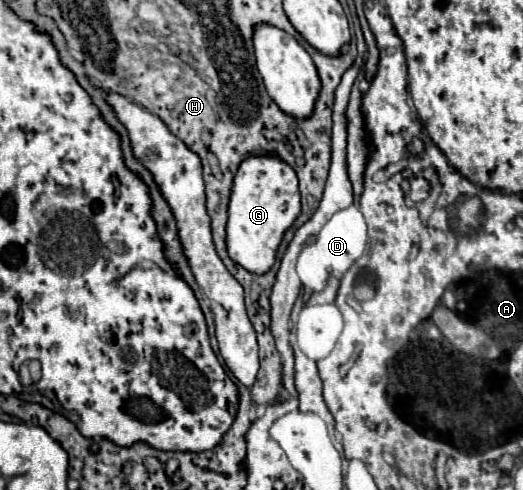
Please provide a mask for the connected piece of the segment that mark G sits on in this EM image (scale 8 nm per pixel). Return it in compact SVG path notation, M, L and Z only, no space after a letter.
M250 156L240 164L240 170L236 172L234 178L234 188L230 196L230 206L228 206L228 226L226 226L226 244L228 244L228 254L230 258L246 268L252 274L266 274L274 262L276 262L276 250L282 242L284 232L294 224L294 220L300 214L300 192L298 192L298 178L294 170L284 164L276 156Z

